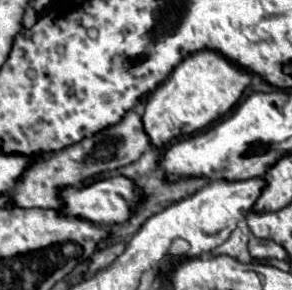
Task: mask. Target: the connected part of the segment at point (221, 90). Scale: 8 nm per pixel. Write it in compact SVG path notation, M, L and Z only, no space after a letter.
M201 50L183 58L171 76L149 96L143 108L143 128L153 148L163 148L177 136L193 134L223 114L227 114L241 98L245 86L251 82L251 74L231 64L213 50Z

